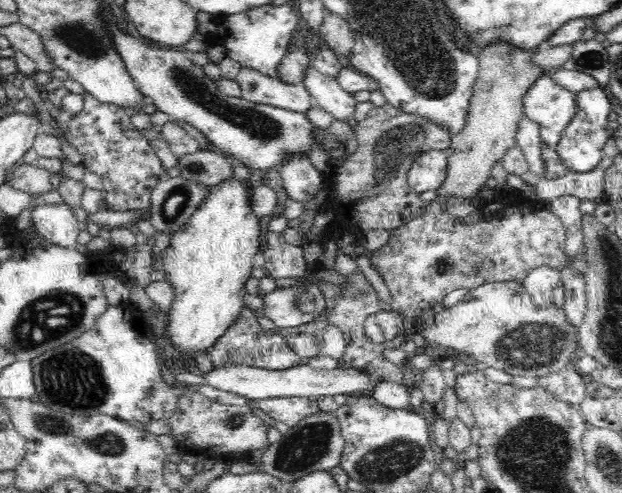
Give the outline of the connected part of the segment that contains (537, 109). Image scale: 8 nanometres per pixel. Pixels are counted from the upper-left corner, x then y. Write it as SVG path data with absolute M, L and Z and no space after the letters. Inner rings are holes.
M550 73L542 74L523 96L523 114L538 126L541 144L556 146L562 131L576 112L576 93L562 88L552 80Z

